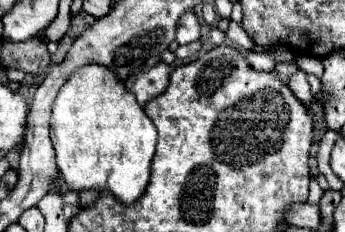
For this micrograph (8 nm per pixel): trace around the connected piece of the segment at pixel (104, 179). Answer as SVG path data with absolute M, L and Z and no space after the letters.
M100 66L78 68L68 82L60 88L52 120L50 120L50 138L56 150L56 164L60 178L70 192L82 192L96 188L98 192L110 192L122 204L134 204L146 190L150 182L150 166L156 152L158 132L152 120L144 114L136 98L124 88L114 72L108 72Z

